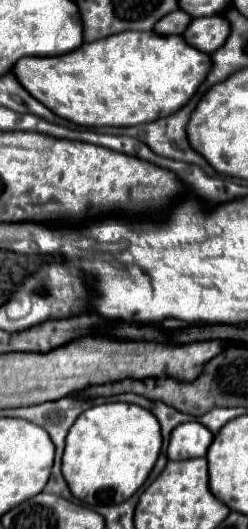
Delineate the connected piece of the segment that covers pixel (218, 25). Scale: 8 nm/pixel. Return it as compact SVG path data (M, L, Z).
M223 16L191 18L187 30L183 32L183 40L205 54L211 54L219 46L223 46L229 36L229 30L229 22Z

